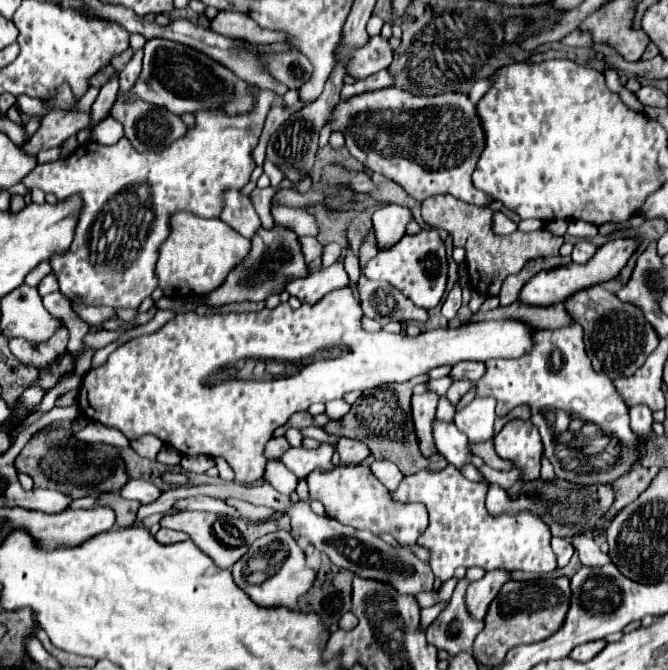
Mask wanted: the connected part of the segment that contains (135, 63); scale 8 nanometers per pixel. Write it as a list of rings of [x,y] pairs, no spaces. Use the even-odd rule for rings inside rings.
[[[142,49],[134,51],[132,59],[128,61],[128,65],[126,65],[126,67],[122,69],[122,73],[120,73],[120,91],[122,91],[122,93],[126,93],[126,91],[136,83],[140,71],[142,71]]]

